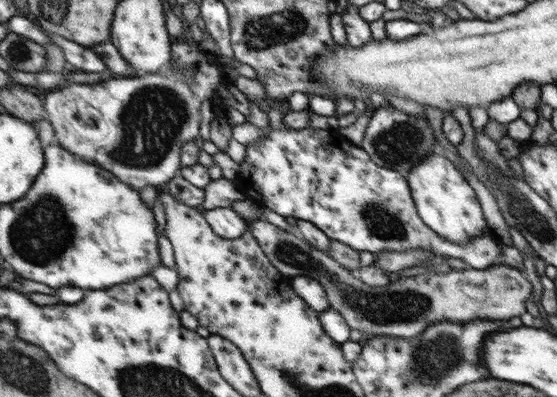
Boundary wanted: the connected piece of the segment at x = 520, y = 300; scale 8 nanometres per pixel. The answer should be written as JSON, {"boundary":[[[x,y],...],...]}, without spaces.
{"boundary":[[[257,218],[246,226],[270,262],[285,277],[309,276],[319,282],[329,307],[343,316],[347,326],[370,337],[413,338],[435,322],[508,320],[525,312],[529,282],[508,265],[493,264],[486,269],[451,269],[445,273],[425,271],[416,276],[399,277],[385,286],[367,286],[354,271],[347,270],[326,253],[311,247],[301,236],[279,229]]]}

